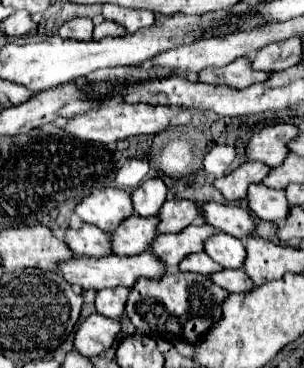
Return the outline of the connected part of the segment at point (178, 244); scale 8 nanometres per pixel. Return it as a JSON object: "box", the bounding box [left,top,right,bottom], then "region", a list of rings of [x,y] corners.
{"box":[152,223,214,271],"region":[[[196,223],[186,227],[182,233],[172,235],[158,235],[152,243],[152,253],[158,255],[170,271],[178,269],[178,263],[198,251],[204,251],[204,241],[214,235],[214,227],[208,227],[206,223]]]}

